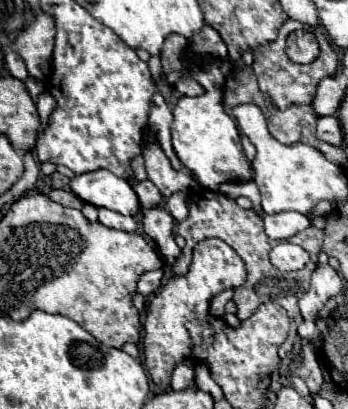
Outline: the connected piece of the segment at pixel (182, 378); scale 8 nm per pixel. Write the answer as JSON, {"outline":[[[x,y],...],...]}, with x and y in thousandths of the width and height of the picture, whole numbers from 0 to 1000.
{"outline":[[[529,873],[494,907],[494,951],[529,951],[534,941],[552,936],[552,922],[557,922],[557,883]]]}

